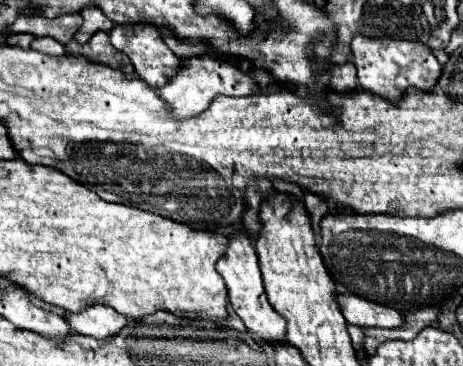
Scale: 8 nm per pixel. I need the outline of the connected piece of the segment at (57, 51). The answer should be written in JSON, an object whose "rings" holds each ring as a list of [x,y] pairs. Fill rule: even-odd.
{"rings":[[[36,37],[30,47],[32,49],[40,49],[39,51],[54,55],[54,57],[62,57],[66,53],[64,45],[58,43],[56,39],[52,39],[52,37]]]}

